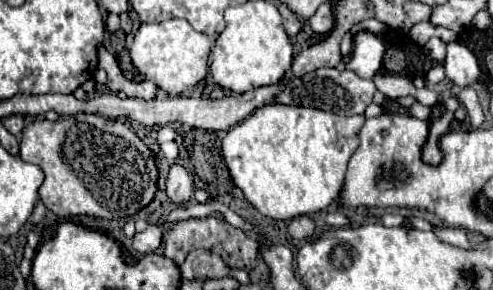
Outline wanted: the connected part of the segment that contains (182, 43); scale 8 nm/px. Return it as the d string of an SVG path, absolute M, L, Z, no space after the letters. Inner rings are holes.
M171 18L159 24L141 24L129 52L131 52L133 66L141 74L145 74L147 80L155 82L167 94L179 96L191 90L207 76L209 70L207 60L209 60L211 46L213 42L209 40L209 36L193 30L193 26L187 20Z

